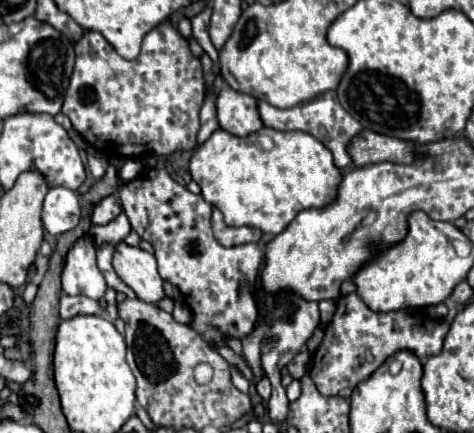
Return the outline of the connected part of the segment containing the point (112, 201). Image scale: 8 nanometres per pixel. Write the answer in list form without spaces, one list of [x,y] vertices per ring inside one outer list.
[[[109,195],[109,197],[105,197],[105,199],[95,207],[91,221],[93,221],[95,225],[105,225],[105,223],[109,223],[111,219],[115,219],[121,211],[123,211],[123,209],[121,209],[117,197],[115,197],[115,195]]]

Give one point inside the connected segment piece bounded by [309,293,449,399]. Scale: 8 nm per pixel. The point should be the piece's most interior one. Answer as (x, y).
(357, 341)

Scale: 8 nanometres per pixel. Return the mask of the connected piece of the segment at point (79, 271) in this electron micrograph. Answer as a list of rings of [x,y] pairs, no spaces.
[[[89,237],[77,239],[67,253],[63,291],[67,295],[87,295],[91,299],[101,299],[107,291],[103,273],[97,267],[97,251]]]

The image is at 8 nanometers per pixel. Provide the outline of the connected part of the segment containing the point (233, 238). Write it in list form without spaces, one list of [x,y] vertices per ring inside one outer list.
[[[213,209],[213,219],[211,219],[213,235],[223,247],[233,247],[233,245],[243,245],[243,243],[259,243],[263,233],[255,227],[229,227],[223,221],[223,215],[219,209]]]

